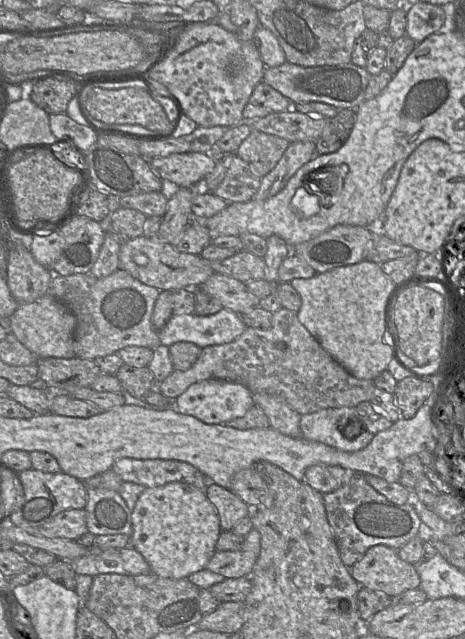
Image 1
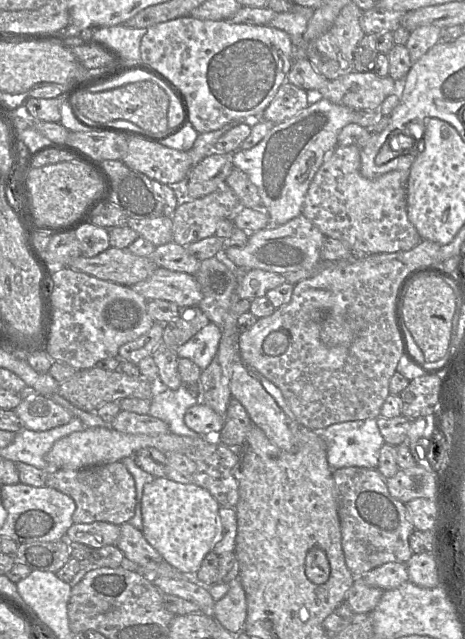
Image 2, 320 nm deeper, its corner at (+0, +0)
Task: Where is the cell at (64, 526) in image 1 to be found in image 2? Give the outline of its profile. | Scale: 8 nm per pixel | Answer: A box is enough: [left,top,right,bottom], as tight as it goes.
[66,522,120,549]

